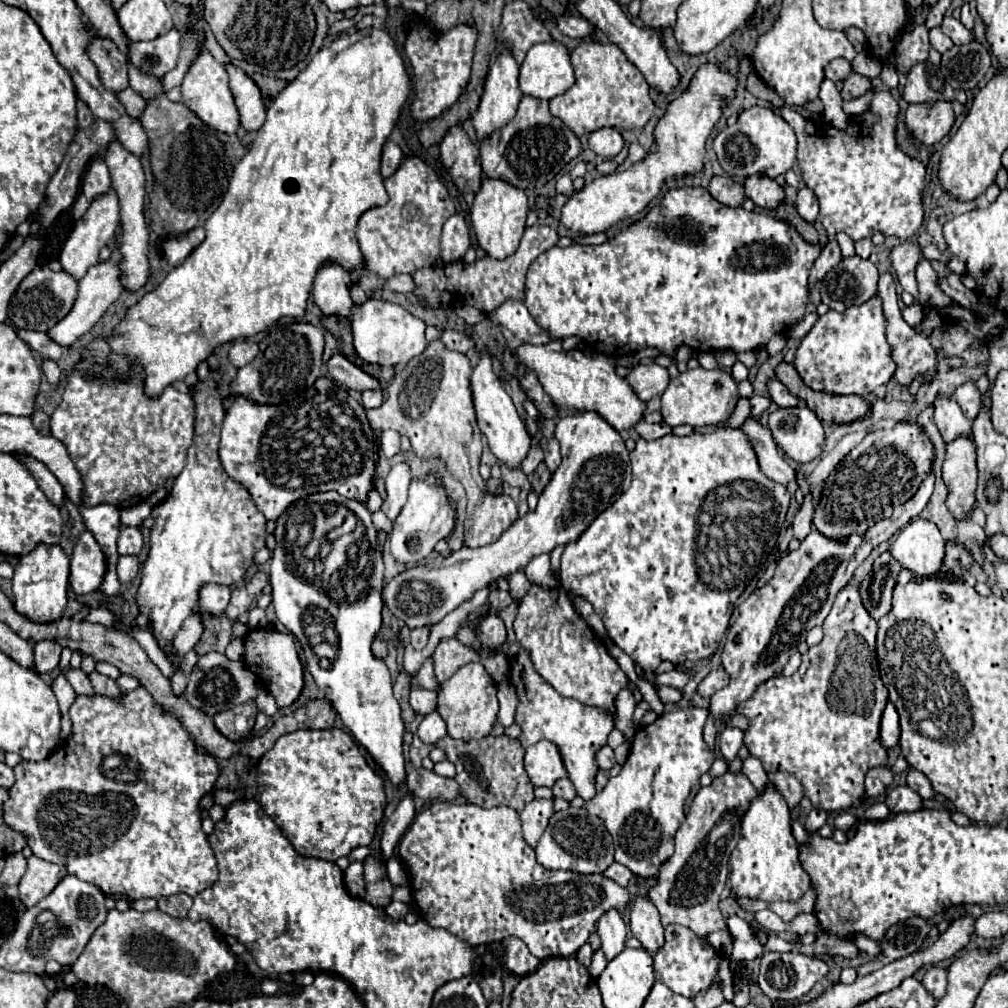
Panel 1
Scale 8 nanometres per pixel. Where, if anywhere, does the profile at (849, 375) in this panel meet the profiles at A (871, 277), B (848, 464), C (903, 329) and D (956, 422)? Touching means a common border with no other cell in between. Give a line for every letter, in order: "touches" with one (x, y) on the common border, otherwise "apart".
A: touches (851, 306)
B: apart
C: touches (885, 334)
D: apart

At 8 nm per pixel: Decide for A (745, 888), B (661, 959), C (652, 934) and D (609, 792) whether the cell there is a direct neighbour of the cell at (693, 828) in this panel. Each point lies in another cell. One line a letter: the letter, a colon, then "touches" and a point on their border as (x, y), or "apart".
A: touches (738, 839)
B: touches (687, 927)
C: touches (656, 910)
D: touches (673, 844)

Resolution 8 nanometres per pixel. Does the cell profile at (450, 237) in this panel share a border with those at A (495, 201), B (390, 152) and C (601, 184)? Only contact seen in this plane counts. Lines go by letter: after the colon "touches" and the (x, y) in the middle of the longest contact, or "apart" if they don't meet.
A: touches (472, 234)
B: apart
C: apart

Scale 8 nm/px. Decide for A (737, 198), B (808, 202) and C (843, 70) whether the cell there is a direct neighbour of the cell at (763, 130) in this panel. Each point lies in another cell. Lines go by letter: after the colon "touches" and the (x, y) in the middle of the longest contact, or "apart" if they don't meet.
A: touches (732, 177)
B: apart
C: apart

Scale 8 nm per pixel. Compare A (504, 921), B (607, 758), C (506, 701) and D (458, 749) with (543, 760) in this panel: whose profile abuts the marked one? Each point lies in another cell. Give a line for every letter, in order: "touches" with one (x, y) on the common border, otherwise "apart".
A: apart
B: apart
C: apart
D: touches (525, 770)

